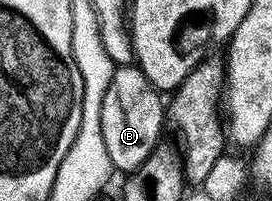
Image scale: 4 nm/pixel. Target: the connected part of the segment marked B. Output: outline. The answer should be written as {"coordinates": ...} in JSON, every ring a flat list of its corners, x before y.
{"coordinates":[[134,64,115,67,104,106,100,106,100,130,104,134,104,147,115,169,122,174,134,173,163,139,162,123,168,120,163,93,154,88]]}

